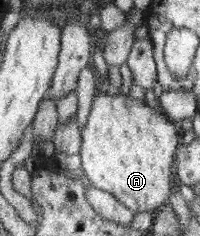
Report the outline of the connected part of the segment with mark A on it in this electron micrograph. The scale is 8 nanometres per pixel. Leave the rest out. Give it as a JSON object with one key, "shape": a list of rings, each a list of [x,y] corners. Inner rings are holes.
{"shape":[[[99,92],[94,98],[88,124],[82,131],[82,148],[80,151],[81,168],[90,184],[106,192],[111,192],[132,212],[154,212],[170,200],[172,194],[172,176],[174,176],[174,158],[177,158],[178,146],[182,145],[181,131],[163,111],[147,106],[144,100],[118,94],[108,95]]]}

